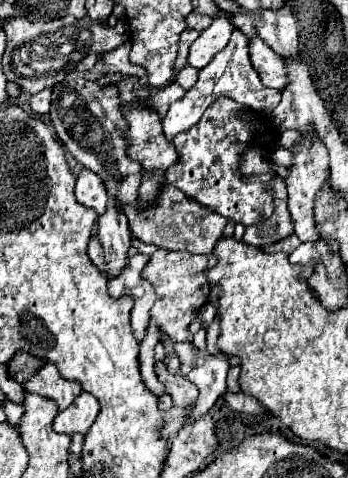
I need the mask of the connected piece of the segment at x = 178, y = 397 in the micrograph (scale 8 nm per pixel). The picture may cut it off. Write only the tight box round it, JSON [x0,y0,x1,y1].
[155,361,199,409]

